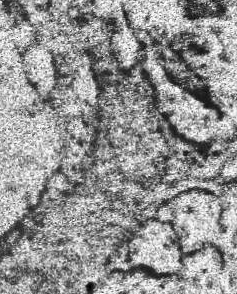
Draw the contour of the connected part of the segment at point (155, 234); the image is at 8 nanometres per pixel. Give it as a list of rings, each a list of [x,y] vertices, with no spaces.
[[[143,221],[131,241],[131,267],[153,273],[175,273],[179,271],[181,261],[183,255],[173,227],[161,225],[159,221]]]

